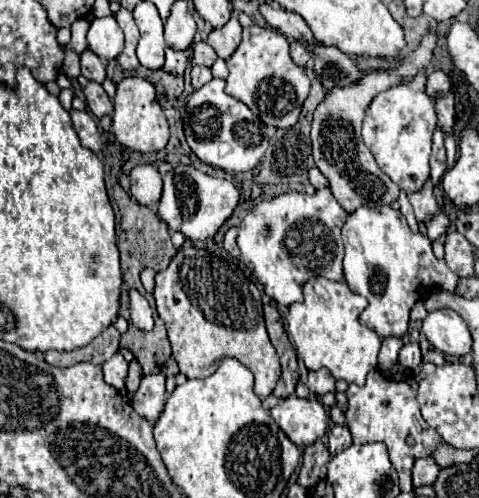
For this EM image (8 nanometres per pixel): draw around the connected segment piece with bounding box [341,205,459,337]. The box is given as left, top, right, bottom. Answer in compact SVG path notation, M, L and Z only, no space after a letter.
M361 205L357 211L349 213L343 229L345 257L343 275L345 283L353 293L363 295L369 305L361 313L361 325L377 331L379 337L405 335L409 325L411 307L421 301L431 289L455 291L457 273L453 273L443 259L437 259L431 249L431 241L423 233L413 233L401 217L401 211L391 207L369 209Z

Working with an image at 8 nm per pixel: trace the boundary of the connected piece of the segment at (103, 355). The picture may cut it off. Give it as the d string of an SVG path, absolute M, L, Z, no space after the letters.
M111 325L107 327L103 333L99 333L89 345L75 349L75 351L45 351L43 357L45 361L49 361L49 365L57 365L57 367L69 367L81 361L89 361L93 365L103 365L109 357L113 357L119 349L119 337L121 333Z

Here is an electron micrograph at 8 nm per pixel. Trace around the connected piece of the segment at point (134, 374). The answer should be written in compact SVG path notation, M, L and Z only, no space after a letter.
M131 361L129 363L129 375L127 375L127 391L129 393L135 393L139 389L139 381L141 381L143 373L141 373L141 367L137 361Z

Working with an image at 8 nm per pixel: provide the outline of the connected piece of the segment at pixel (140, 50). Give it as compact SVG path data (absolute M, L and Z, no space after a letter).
M141 1L133 9L135 23L141 31L137 45L137 59L147 69L161 69L165 63L165 41L163 41L163 23L157 13L157 7L151 1Z

